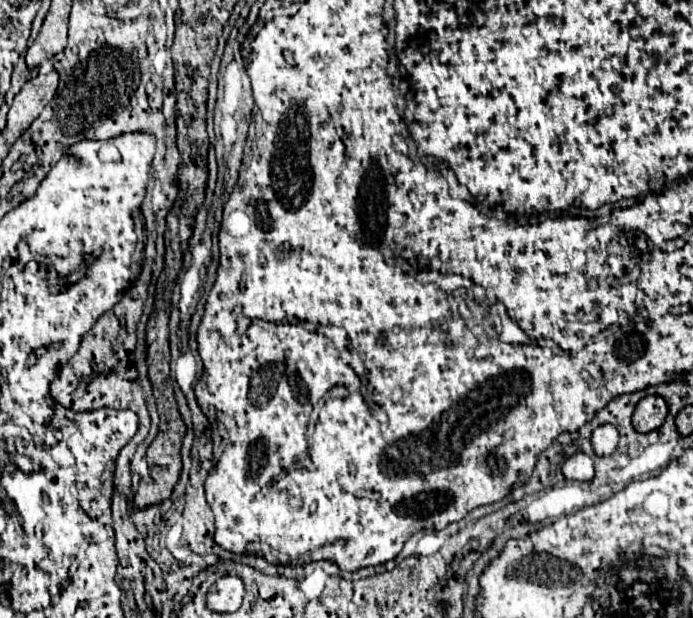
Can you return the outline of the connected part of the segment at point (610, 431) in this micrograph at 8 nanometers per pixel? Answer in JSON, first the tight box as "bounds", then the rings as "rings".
{"bounds":[592,423,618,455],"rings":[[[610,423],[600,425],[592,431],[592,447],[596,455],[610,455],[618,445],[618,429]]]}

